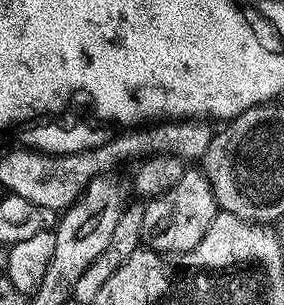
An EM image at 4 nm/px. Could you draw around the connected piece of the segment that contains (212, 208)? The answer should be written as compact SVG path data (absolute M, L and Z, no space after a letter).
M184 168L181 179L174 187L169 187L160 197L150 198L146 202L143 217L146 221L145 237L150 248L158 253L187 253L195 249L197 243L209 231L216 213L220 212L210 179L202 168Z

